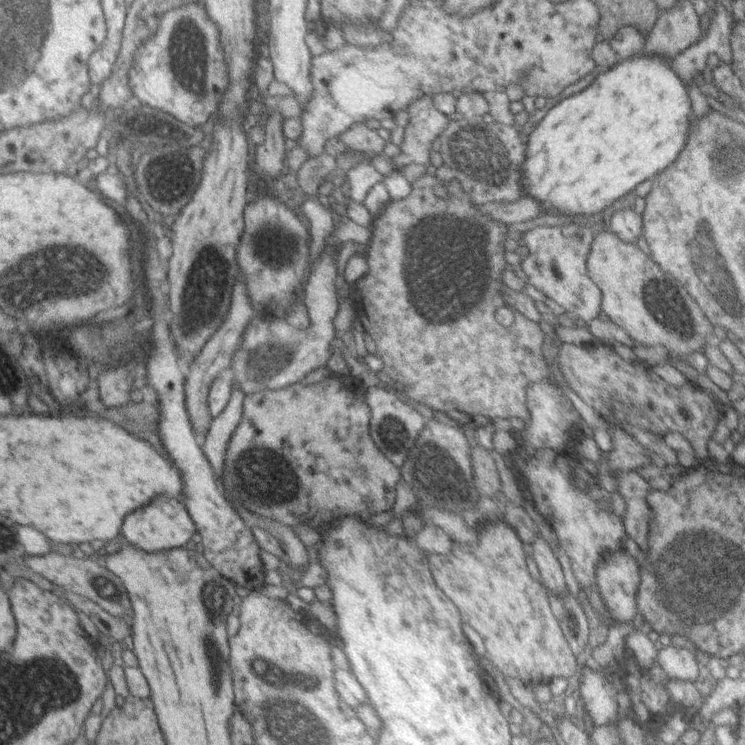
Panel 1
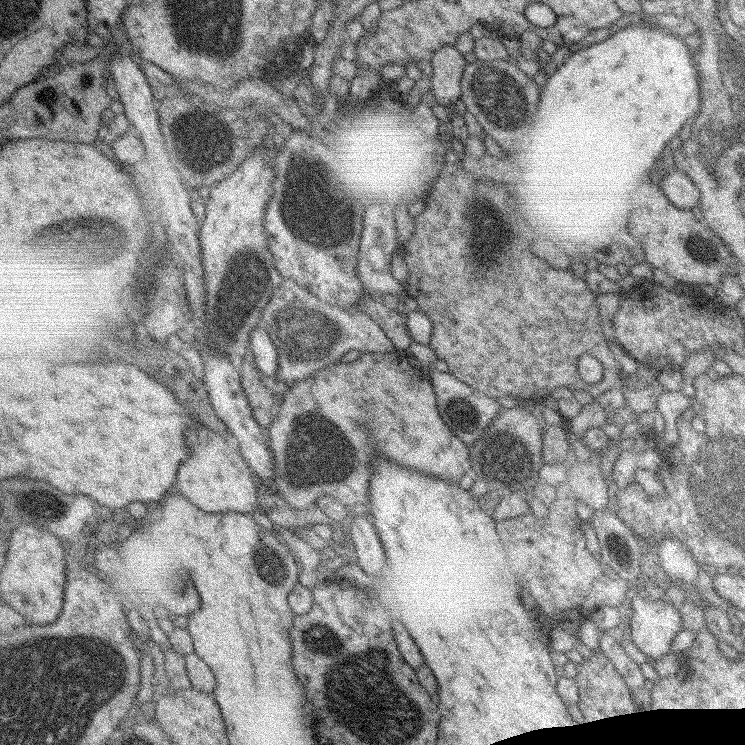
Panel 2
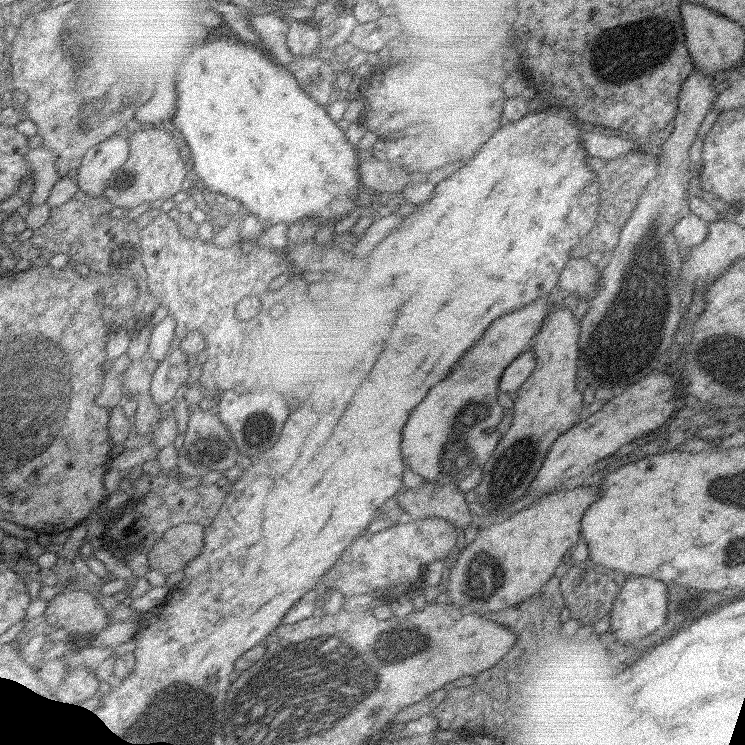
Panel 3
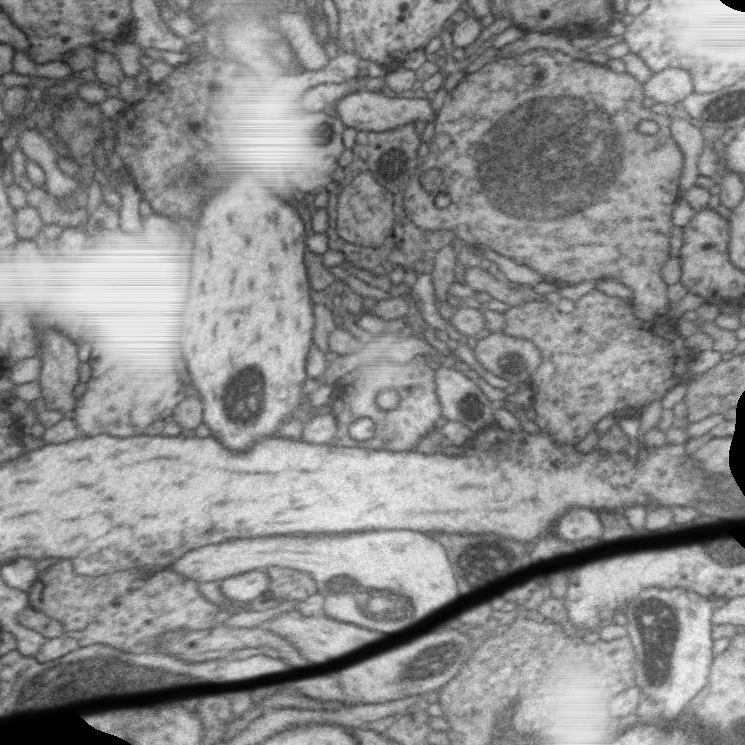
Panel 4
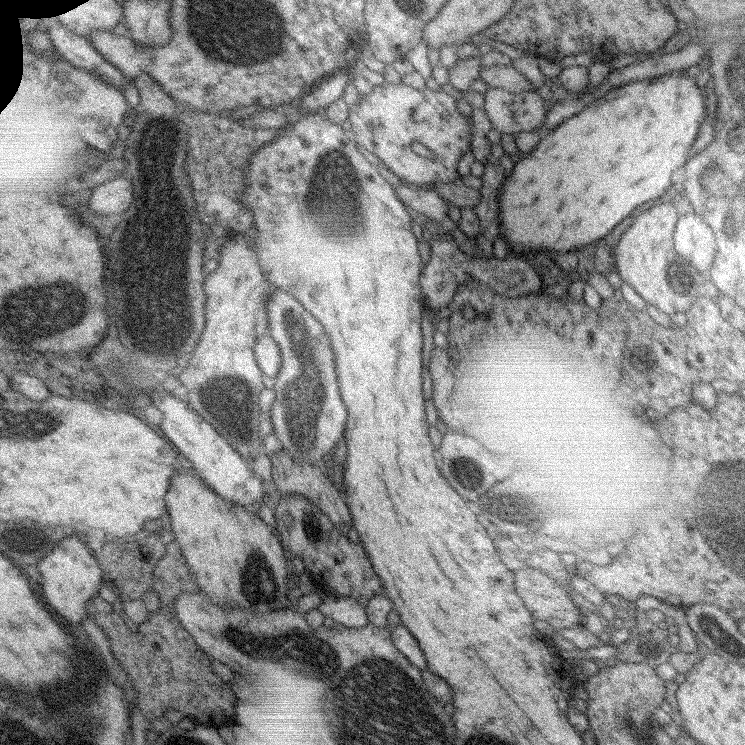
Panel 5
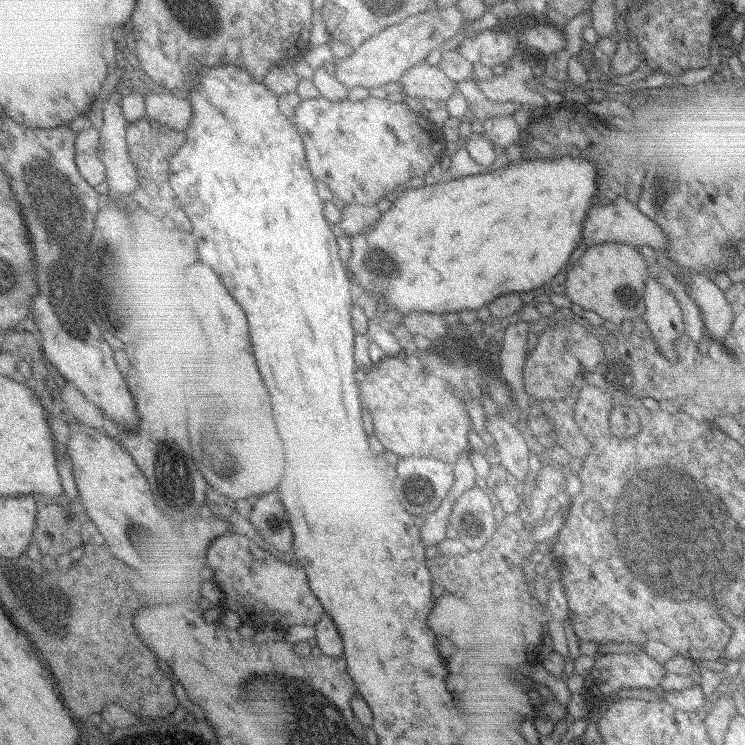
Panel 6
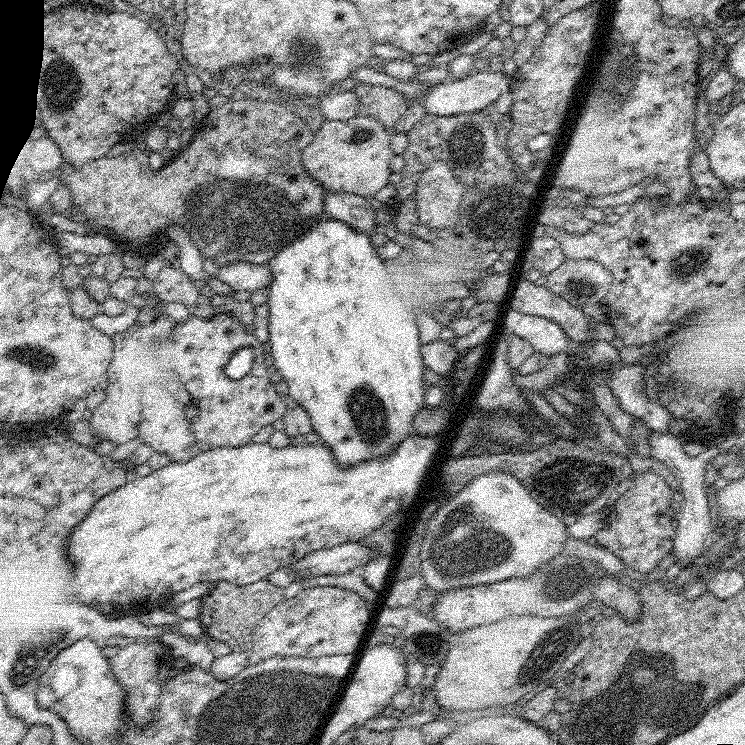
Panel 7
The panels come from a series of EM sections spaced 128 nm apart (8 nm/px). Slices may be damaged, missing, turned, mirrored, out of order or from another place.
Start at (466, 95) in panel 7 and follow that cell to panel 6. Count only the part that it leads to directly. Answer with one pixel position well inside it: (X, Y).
(663, 315)

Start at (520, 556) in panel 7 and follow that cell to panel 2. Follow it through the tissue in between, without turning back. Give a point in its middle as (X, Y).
(309, 336)

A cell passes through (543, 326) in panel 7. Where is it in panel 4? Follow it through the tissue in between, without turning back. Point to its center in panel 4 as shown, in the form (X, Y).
(463, 402)

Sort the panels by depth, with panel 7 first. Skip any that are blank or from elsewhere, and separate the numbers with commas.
7, 4, 6, 3, 5, 2, 1

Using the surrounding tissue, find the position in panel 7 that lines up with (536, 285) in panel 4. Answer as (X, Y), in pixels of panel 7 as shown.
(588, 205)

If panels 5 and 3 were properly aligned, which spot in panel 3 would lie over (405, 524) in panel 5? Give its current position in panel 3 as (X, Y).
(320, 494)

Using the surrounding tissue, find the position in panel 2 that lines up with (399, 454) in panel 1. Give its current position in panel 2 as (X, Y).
(466, 431)

